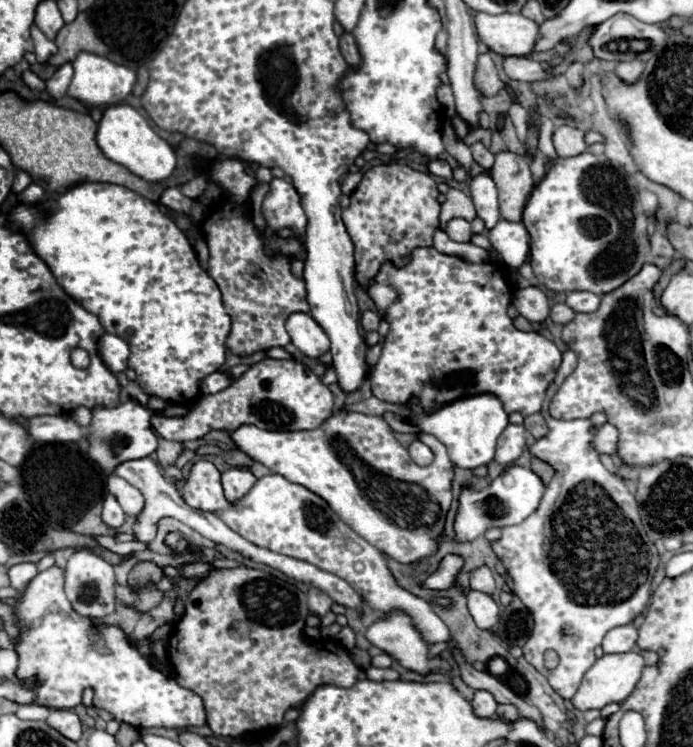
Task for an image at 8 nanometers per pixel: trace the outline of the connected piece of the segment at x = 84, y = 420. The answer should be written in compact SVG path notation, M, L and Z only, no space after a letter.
M77 407L71 417L75 419L75 423L79 423L79 427L87 427L91 423L91 411L87 407Z

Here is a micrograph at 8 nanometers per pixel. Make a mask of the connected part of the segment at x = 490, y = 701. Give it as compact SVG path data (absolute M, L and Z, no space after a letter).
M475 691L471 707L473 707L475 715L479 715L483 719L489 719L489 717L495 717L497 703L495 703L495 699L493 699L491 693L487 693L487 691Z

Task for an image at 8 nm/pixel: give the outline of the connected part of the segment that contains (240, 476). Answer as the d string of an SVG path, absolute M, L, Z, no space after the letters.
M231 467L229 471L223 473L223 489L225 489L225 497L229 501L237 501L243 495L247 495L247 491L255 485L255 475L249 469L239 469L239 467Z

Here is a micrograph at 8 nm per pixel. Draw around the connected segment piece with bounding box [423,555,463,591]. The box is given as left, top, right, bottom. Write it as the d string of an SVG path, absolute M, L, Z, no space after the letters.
M447 555L441 561L441 567L433 575L429 575L423 585L427 589L437 589L437 591L443 591L443 589L451 587L457 573L461 571L461 565L463 565L463 559L459 555Z

